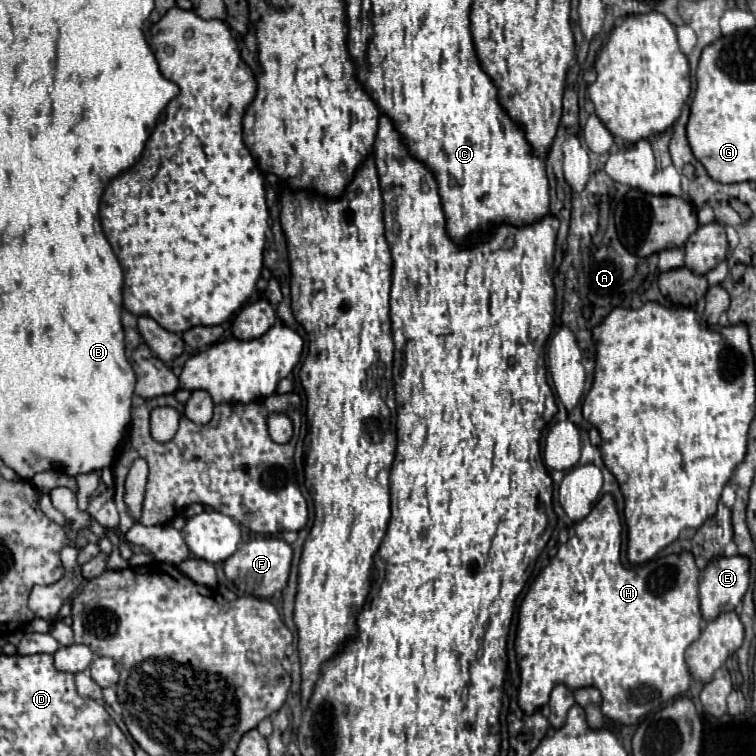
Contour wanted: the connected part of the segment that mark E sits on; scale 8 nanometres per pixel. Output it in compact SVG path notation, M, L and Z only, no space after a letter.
M716 558L702 572L700 580L700 610L704 622L718 618L722 612L732 612L748 590L748 558Z

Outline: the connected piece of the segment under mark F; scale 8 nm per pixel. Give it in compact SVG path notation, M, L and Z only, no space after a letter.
M271 535L270 538L254 538L240 544L238 550L224 562L224 574L246 594L258 598L270 598L274 592L286 586L290 574L290 562L292 562L292 548L284 540L280 540L280 537Z

